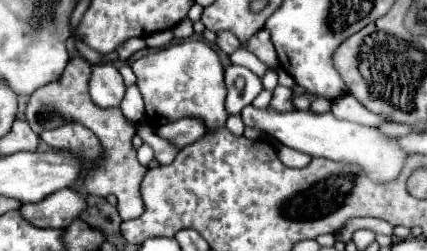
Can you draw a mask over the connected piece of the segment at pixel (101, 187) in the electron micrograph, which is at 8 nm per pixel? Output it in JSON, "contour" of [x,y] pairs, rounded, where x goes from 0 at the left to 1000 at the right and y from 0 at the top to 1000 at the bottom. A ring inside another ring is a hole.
{"contour":[[[169,231],[150,279],[150,303],[136,327],[117,327],[75,375],[70,414],[61,430],[61,478],[84,534],[94,534],[108,510],[136,510],[155,478],[183,478],[192,502],[211,510],[234,550],[248,598],[248,622],[244,622],[244,645],[234,645],[230,661],[211,677],[211,701],[201,701],[197,733],[206,765],[220,781],[267,773],[274,789],[272,829],[286,876],[314,876],[337,845],[337,805],[328,781],[328,725],[337,693],[347,685],[347,669],[323,653],[319,598],[304,574],[309,542],[319,534],[314,494],[290,470],[281,430],[239,438],[211,398],[211,375],[206,375],[211,295],[215,295],[215,255],[206,255],[192,231]]]}

